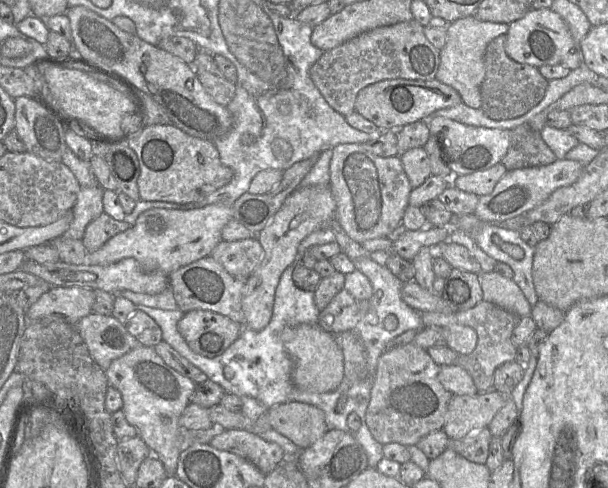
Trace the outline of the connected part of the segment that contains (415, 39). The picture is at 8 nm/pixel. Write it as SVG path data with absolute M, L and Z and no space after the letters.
M410 20L378 27L322 54L309 75L327 103L346 117L355 111L358 93L365 87L388 79L432 80L440 65L440 51L424 34L424 27Z

